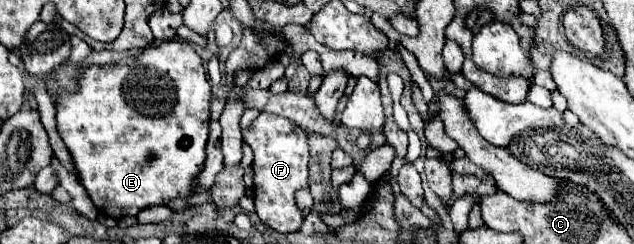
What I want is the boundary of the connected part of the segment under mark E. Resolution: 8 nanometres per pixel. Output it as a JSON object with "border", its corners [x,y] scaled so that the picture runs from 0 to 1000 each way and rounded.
{"border":[[[268,164],[268,172],[256,172],[249,189],[230,197],[218,238],[211,238],[211,262],[167,262],[167,270],[151,270],[148,262],[148,270],[139,270],[129,295],[129,320],[123,328],[120,385],[114,385],[110,402],[95,402],[88,418],[88,500],[91,500],[91,541],[101,574],[101,590],[107,598],[114,664],[120,680],[123,746],[136,770],[136,787],[139,787],[142,820],[148,828],[148,844],[164,885],[174,885],[174,893],[186,902],[186,893],[196,893],[196,885],[215,885],[221,861],[246,844],[246,836],[262,836],[265,820],[306,803],[312,787],[312,762],[309,762],[312,713],[322,697],[322,664],[325,664],[331,410],[334,410],[331,336],[325,328],[315,230],[306,213],[306,197],[300,180],[290,180],[290,172],[281,172],[281,164]]]}

